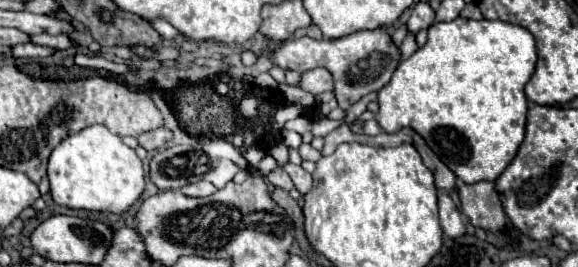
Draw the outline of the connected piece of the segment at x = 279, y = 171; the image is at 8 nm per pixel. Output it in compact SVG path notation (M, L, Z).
M276 167L276 169L272 169L268 175L266 175L266 179L274 185L274 187L282 187L284 191L290 191L292 187L294 187L294 183L292 183L292 179L290 179L290 175L282 169L282 167Z

